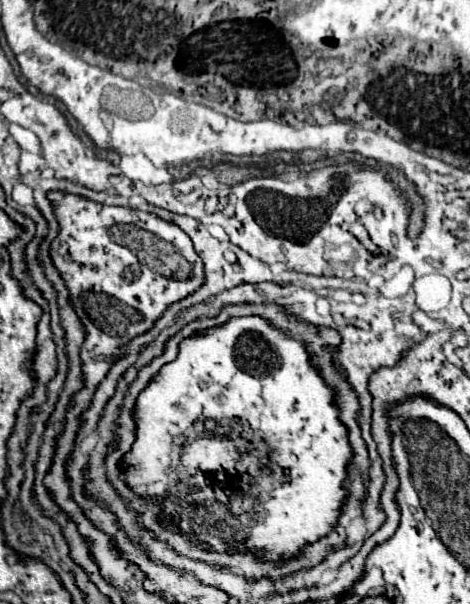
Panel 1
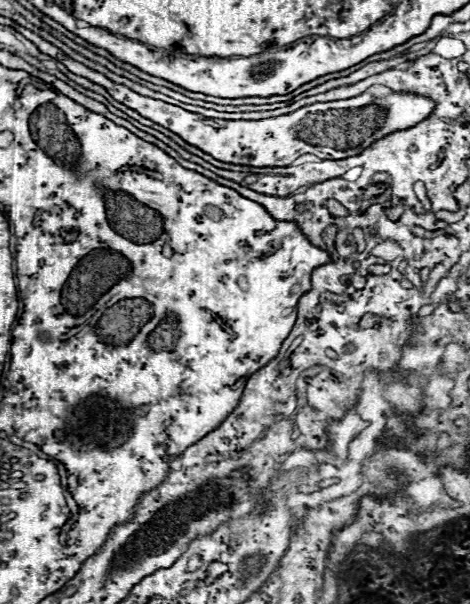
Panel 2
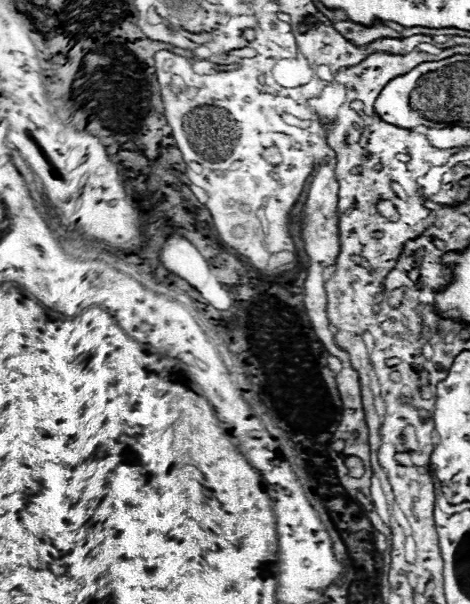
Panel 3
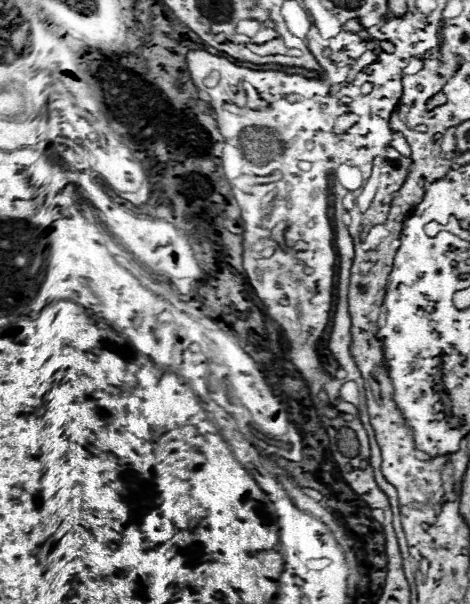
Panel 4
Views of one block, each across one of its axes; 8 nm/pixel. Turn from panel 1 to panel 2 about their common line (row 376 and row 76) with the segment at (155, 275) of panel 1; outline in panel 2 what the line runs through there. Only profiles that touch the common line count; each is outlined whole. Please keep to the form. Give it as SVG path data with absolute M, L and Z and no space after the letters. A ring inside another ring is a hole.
M12 22L12 28L16 28L22 36L26 36L30 42L34 42L42 54L48 54L48 56L56 58L70 72L92 80L94 84L100 84L102 88L106 88L110 92L110 96L114 100L126 104L128 108L132 108L138 114L146 116L148 120L152 120L156 124L162 124L164 128L172 130L174 134L178 134L188 144L204 150L206 154L214 156L220 162L242 164L242 166L290 166L302 154L314 154L314 156L318 156L322 160L342 160L342 158L362 154L362 150L366 150L372 142L376 142L376 140L380 140L380 138L384 138L384 136L388 136L392 132L410 128L410 126L390 126L390 130L386 130L386 134L382 134L382 130L378 130L378 134L358 134L358 122L350 122L350 118L346 118L346 110L362 110L362 106L370 106L370 102L362 102L362 98L356 98L356 96L350 98L350 102L336 100L336 102L310 104L310 106L304 106L304 108L300 108L300 110L296 110L292 114L282 114L282 116L274 116L274 118L262 118L262 120L212 120L212 118L204 118L200 114L186 112L186 110L182 110L178 106L172 106L172 104L166 104L162 100L140 96L140 94L128 90L126 86L114 84L106 76L102 76L102 74L86 68L84 64L68 58L62 50L58 50L56 46L44 42L34 32L22 28L22 26L18 26L14 22ZM334 106L346 106L346 110L334 110Z

